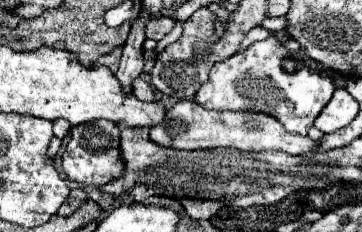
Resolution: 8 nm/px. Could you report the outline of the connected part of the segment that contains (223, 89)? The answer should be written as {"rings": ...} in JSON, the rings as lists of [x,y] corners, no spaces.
{"rings":[[[266,38],[262,42],[254,42],[242,52],[226,58],[224,62],[216,62],[210,70],[210,78],[196,92],[196,102],[204,108],[212,110],[232,110],[232,112],[264,112],[278,122],[288,132],[306,134],[306,128],[314,124],[322,106],[330,102],[334,94],[334,84],[330,78],[312,72],[304,64],[296,72],[286,72],[282,68],[284,60],[290,58],[290,50],[278,38]]]}

